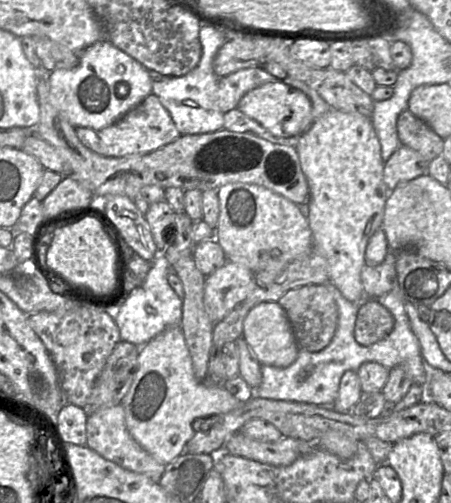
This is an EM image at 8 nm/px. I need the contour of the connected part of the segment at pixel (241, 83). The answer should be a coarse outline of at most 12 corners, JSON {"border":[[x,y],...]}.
{"border":[[263,66],[218,80],[222,113],[237,108],[249,91],[279,81]]}

